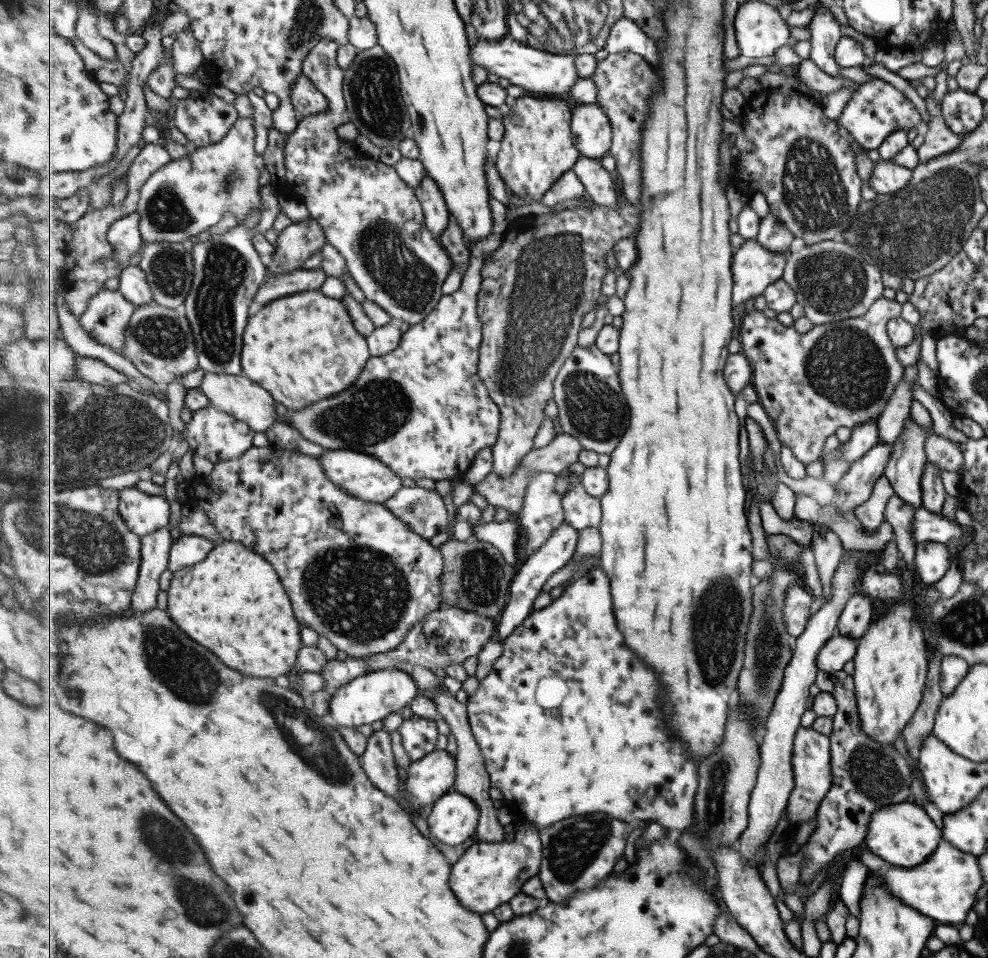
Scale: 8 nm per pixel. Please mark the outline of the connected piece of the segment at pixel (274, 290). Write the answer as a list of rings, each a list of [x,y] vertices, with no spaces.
[[[299,269],[285,274],[271,274],[255,295],[250,308],[250,316],[255,316],[271,301],[303,291],[321,288],[328,274],[322,269]]]

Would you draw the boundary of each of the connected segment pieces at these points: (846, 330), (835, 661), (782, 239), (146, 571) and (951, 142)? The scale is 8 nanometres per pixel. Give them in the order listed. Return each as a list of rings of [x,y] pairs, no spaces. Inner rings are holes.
[[[881,296],[870,304],[869,310],[865,315],[812,326],[811,330],[808,330],[805,334],[800,333],[794,326],[785,326],[777,317],[772,319],[767,318],[765,314],[757,310],[747,314],[743,319],[743,323],[740,327],[741,352],[747,355],[747,358],[749,358],[754,368],[754,380],[752,385],[757,392],[758,401],[775,426],[780,443],[791,448],[795,456],[797,456],[797,459],[799,459],[799,462],[808,465],[820,459],[822,456],[823,443],[828,436],[833,435],[840,427],[853,429],[855,426],[859,426],[867,421],[875,421],[879,413],[883,410],[887,399],[893,392],[894,386],[898,383],[898,380],[902,378],[904,372],[904,367],[896,359],[894,346],[887,337],[887,320],[889,320],[889,318],[897,318],[900,310],[901,304],[897,303],[895,299],[885,299]]]
[[[831,636],[817,651],[815,664],[821,672],[841,670],[847,660],[852,660],[856,641],[848,636]]]
[[[773,212],[762,218],[760,232],[757,240],[767,249],[776,253],[787,253],[791,250],[791,244],[795,235],[787,226],[783,226]]]
[[[168,526],[142,537],[142,569],[138,578],[138,586],[134,592],[134,603],[132,604],[134,614],[143,614],[158,606],[158,596],[162,591],[160,578],[168,568],[173,543],[173,536],[171,536]]]
[[[929,91],[924,99],[929,120],[922,127],[923,142],[916,149],[918,162],[925,162],[930,158],[954,151],[954,148],[960,143],[960,135],[953,134],[945,126],[940,107],[933,100],[931,93]]]

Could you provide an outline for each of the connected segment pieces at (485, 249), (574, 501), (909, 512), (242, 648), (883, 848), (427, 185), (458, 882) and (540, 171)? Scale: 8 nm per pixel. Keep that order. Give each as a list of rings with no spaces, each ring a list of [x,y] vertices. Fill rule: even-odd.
[[[491,197],[489,204],[493,214],[493,232],[470,247],[468,265],[462,272],[458,289],[443,295],[438,307],[422,323],[410,325],[393,352],[385,356],[372,356],[357,382],[346,391],[290,414],[287,424],[307,441],[319,444],[325,450],[363,452],[379,458],[403,478],[430,478],[433,481],[459,478],[473,465],[481,450],[495,447],[503,416],[500,406],[478,373],[484,337],[483,323],[478,313],[478,294],[482,287],[482,268],[486,256],[502,245],[503,235],[511,229],[511,221],[506,214],[506,206],[500,201]]]
[[[568,470],[562,473],[571,480],[569,492],[563,495],[563,508],[566,522],[579,532],[589,527],[600,528],[602,523],[602,503],[599,498],[591,496],[582,486],[582,479]]]
[[[892,495],[885,504],[882,514],[884,520],[889,522],[894,534],[893,544],[909,569],[913,568],[914,547],[916,542],[912,539],[912,520],[914,510],[903,503],[897,496]]]
[[[222,541],[205,561],[174,573],[168,590],[168,608],[175,624],[179,624],[193,640],[211,648],[227,666],[259,678],[279,678],[298,667],[298,654],[304,647],[301,628],[279,573],[254,549],[237,541]]]
[[[910,799],[897,804],[876,808],[871,813],[867,827],[865,846],[891,866],[911,868],[921,864],[935,850],[942,838],[942,832],[927,817],[923,808]]]
[[[427,172],[416,188],[418,199],[426,216],[426,226],[437,238],[449,226],[450,208],[447,206],[445,195],[437,181]]]
[[[516,816],[513,824],[513,837],[501,842],[476,840],[466,851],[453,859],[451,888],[465,908],[480,915],[493,913],[503,904],[510,903],[523,890],[523,885],[540,873],[542,867],[543,845],[540,832],[529,824],[523,816]]]
[[[530,93],[511,101],[503,113],[505,134],[496,156],[496,167],[508,186],[527,204],[540,202],[545,193],[581,158],[572,128],[573,105],[563,98]]]

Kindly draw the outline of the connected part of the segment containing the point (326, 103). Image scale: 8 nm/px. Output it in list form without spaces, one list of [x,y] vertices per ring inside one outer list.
[[[299,74],[297,83],[291,89],[291,97],[302,118],[330,110],[330,100],[313,85],[313,81],[305,74]]]

